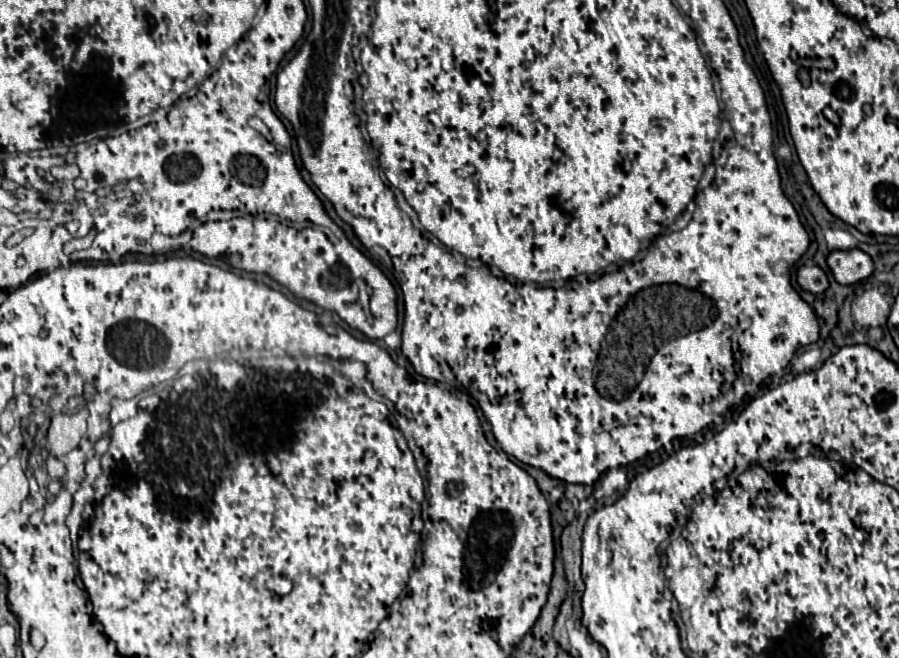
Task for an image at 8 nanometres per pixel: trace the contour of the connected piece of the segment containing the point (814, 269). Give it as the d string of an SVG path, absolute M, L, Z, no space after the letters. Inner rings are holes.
M801 266L797 272L797 282L803 290L809 290L813 294L821 294L829 288L829 280L819 266Z

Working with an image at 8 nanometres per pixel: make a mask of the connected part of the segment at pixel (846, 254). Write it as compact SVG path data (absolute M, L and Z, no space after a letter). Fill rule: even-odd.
M835 250L827 256L827 264L839 284L855 284L859 280L865 280L873 272L873 258L859 250Z

